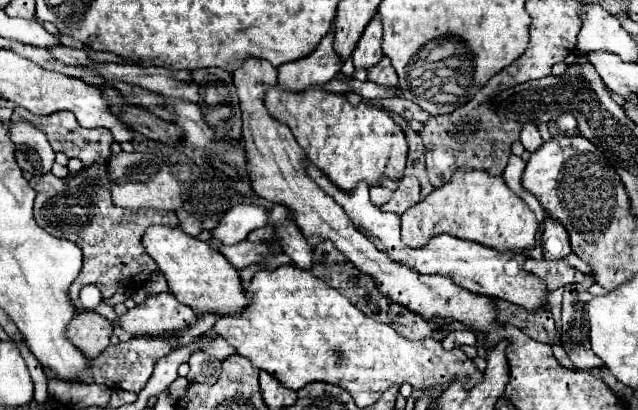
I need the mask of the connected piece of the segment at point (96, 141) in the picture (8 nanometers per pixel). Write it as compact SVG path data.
M29 111L23 113L29 117L27 121L31 125L47 135L53 151L63 151L69 159L77 157L87 167L91 167L93 163L105 163L111 157L113 137L105 129L83 129L75 121L75 115L67 111L47 117L37 117Z

